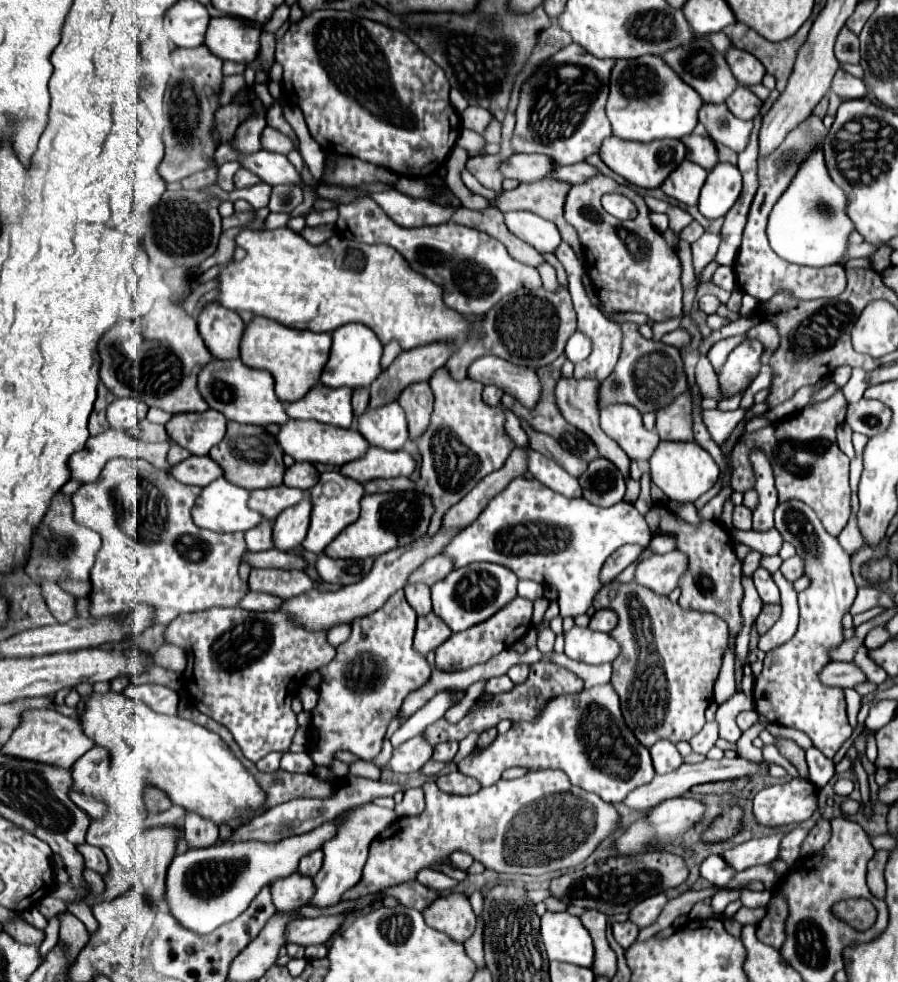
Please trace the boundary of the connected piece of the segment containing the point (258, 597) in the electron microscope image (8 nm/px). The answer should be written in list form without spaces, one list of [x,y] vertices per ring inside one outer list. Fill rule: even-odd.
[[[249,591],[241,601],[239,607],[241,609],[249,609],[249,611],[275,611],[283,601],[279,597],[271,597],[267,593],[253,593]]]

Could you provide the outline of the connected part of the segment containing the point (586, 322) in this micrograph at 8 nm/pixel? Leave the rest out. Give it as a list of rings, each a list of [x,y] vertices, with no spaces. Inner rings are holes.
[[[561,241],[559,249],[555,249],[555,257],[561,261],[561,265],[563,265],[565,271],[567,271],[569,293],[571,293],[571,297],[573,297],[573,305],[575,305],[575,311],[577,311],[579,329],[581,329],[583,333],[587,333],[587,335],[591,337],[591,341],[593,341],[593,351],[591,351],[591,355],[589,355],[585,361],[581,361],[581,363],[575,365],[575,375],[573,375],[573,377],[575,377],[575,379],[593,377],[593,379],[603,381],[603,379],[607,379],[607,377],[611,375],[611,371],[613,371],[613,367],[615,367],[615,363],[617,363],[617,359],[619,359],[619,355],[621,355],[621,343],[623,343],[621,327],[619,327],[617,323],[609,321],[597,307],[593,307],[593,305],[589,303],[589,299],[587,299],[587,295],[585,295],[585,287],[583,287],[583,283],[581,283],[583,265],[581,265],[581,261],[577,261],[577,257],[575,257],[575,253],[573,253],[573,249],[571,249],[571,245],[569,245],[567,241]]]

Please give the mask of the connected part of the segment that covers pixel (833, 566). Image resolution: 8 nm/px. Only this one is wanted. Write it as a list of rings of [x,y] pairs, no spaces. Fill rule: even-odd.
[[[799,499],[783,501],[775,509],[775,527],[785,541],[793,543],[797,555],[805,559],[805,575],[811,577],[809,589],[799,593],[799,627],[797,633],[765,657],[765,667],[755,679],[755,709],[768,721],[807,733],[813,745],[827,757],[833,757],[851,737],[847,721],[847,703],[839,687],[825,687],[817,675],[829,663],[829,647],[843,641],[841,617],[853,605],[857,587],[851,575],[849,555],[841,549],[837,537],[823,529],[823,523],[809,505]]]

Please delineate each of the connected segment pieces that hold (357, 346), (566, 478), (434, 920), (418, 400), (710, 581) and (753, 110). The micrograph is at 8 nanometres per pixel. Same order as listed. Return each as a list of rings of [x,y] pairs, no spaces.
[[[347,323],[339,329],[333,331],[333,345],[331,345],[331,357],[323,369],[321,383],[327,387],[371,387],[375,377],[383,371],[381,367],[381,355],[383,355],[383,345],[377,339],[377,335],[361,325],[361,323]]]
[[[527,451],[527,471],[547,485],[549,489],[565,495],[565,497],[581,497],[581,487],[575,477],[571,477],[563,467],[559,467],[549,457],[541,455],[539,451]]]
[[[449,893],[435,899],[435,905],[423,911],[425,923],[441,933],[447,933],[453,941],[463,943],[475,931],[475,913],[469,899],[461,893]]]
[[[427,381],[411,383],[405,387],[397,399],[397,403],[405,409],[409,421],[409,439],[415,441],[427,429],[431,411],[433,411],[433,393]]]
[[[653,505],[645,513],[645,521],[651,529],[651,535],[669,535],[675,539],[677,551],[685,553],[689,563],[687,571],[683,573],[683,579],[679,579],[679,605],[685,609],[697,609],[697,611],[709,611],[719,615],[725,623],[729,623],[729,633],[737,635],[741,629],[741,611],[739,603],[743,599],[743,587],[741,587],[741,561],[735,557],[735,551],[731,547],[731,535],[717,523],[699,519],[699,525],[691,525],[677,517],[673,511],[665,509],[665,505]]]
[[[737,87],[725,103],[729,111],[739,119],[753,119],[761,107],[761,99],[757,99],[747,87]]]

